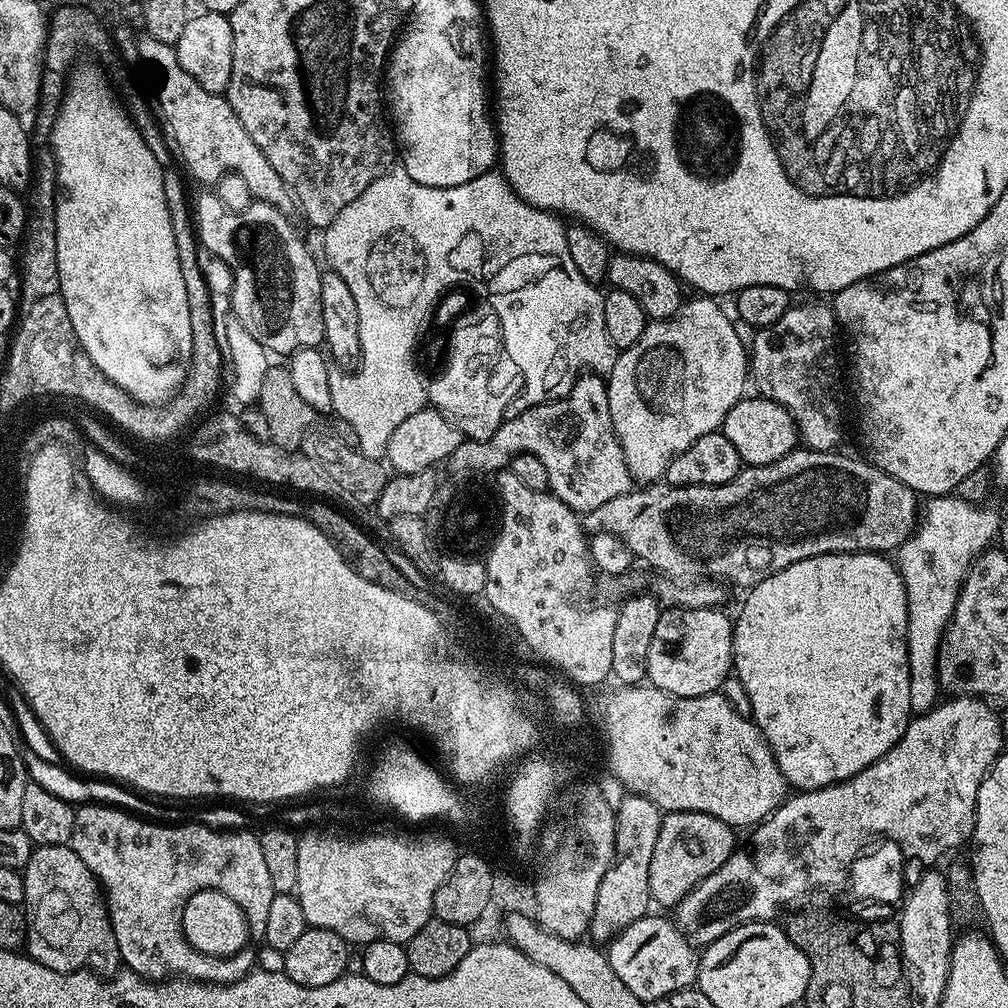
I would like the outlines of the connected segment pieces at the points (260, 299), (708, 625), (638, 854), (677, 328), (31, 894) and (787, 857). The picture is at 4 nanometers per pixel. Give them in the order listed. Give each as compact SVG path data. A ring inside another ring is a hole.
M204 190L194 200L194 231L199 243L211 254L217 255L232 271L231 311L261 346L272 354L291 354L300 348L315 348L324 344L320 285L322 268L316 265L303 238L296 233L295 226L288 219L274 205L263 202L250 203L241 212L227 209L212 190Z
M671 607L661 611L654 638L650 641L650 658L646 658L647 683L682 698L721 691L724 679L733 671L733 621L730 616L728 620L720 608Z
M628 794L625 797L620 804L620 809L617 807L614 812L616 817L616 859L606 870L606 874L602 878L602 886L598 886L598 898L594 902L594 914L590 925L591 939L600 946L607 945L618 934L622 934L622 930L626 930L626 926L649 915L648 904L653 903L650 894L650 858L654 858L654 846L658 843L662 810L644 796Z
M703 294L697 295L695 298L697 300L692 300L689 304L688 301L681 303L679 310L669 320L654 320L649 322L642 334L642 338L638 338L638 342L634 342L634 346L623 349L617 355L612 369L606 373L612 425L616 431L616 437L620 440L620 445L623 448L623 456L626 458L627 468L632 474L633 481L638 484L657 483L664 476L674 457L677 457L682 451L689 449L704 434L721 431L724 427L726 414L730 414L732 407L740 400L743 400L746 395L744 383L747 385L750 380L750 352L746 345L738 338L733 317L731 315L728 317L716 305L719 303L715 299Z
M68 844L33 847L30 858L22 871L26 886L22 907L31 931L40 939L32 938L27 941L27 955L55 972L87 970L108 978L121 971L122 961L118 942L114 938L112 919L108 917L108 905L102 895L100 882L96 879L96 875L88 869L86 862L78 858L76 851Z
M957 696L955 698L948 698L945 699L945 704L943 702L937 703L935 706L928 709L927 712L922 712L916 715L913 715L912 719L908 721L908 728L905 730L905 732L902 734L902 738L899 742L894 745L894 747L885 754L882 758L878 758L873 764L870 766L866 766L866 770L862 770L858 774L854 774L852 777L850 777L848 780L843 780L840 784L831 784L830 786L826 786L825 788L810 788L807 790L800 790L797 791L795 794L796 796L789 795L787 799L781 803L780 807L776 809L775 812L772 813L771 816L768 817L766 820L761 820L759 824L755 825L751 829L750 835L752 837L748 840L748 845L737 847L736 851L732 853L732 857L728 859L728 861L725 862L725 864L722 865L722 867L717 870L714 874L710 874L708 877L706 877L702 882L698 882L698 886L694 886L694 890L690 890L690 894L686 894L686 898L682 898L682 902L678 905L676 905L674 909L674 919L676 921L676 925L678 925L682 931L684 931L685 936L688 937L689 940L692 941L693 944L697 946L707 946L710 944L713 944L715 940L718 938L722 938L722 934L726 934L731 930L732 928L737 928L738 926L742 926L743 924L751 924L753 922L772 922L777 919L776 915L779 914L780 911L783 910L783 908L791 909L793 906L791 904L796 904L799 902L799 900L804 900L807 898L808 895L811 894L811 892L820 892L823 890L823 888L832 888L835 886L835 884L843 885L846 880L846 873L851 869L852 864L855 862L856 857L859 856L861 853L865 851L875 841L877 838L883 838L886 840L893 840L898 844L898 846L901 848L901 850L904 852L905 857L911 858L912 856L916 860L936 860L939 858L940 855L943 854L943 852L948 852L951 850L951 848L956 848L960 844L960 839L965 839L966 836L966 829L971 830L971 828L974 826L974 822L976 821L976 795L978 794L978 786L983 782L983 780L986 779L988 775L988 771L990 770L990 766L993 764L994 761L997 760L997 758L1000 756L1002 749L1005 747L1004 744L1004 732L1002 729L1000 729L1000 720L998 717L996 717L997 709L993 707L989 701L980 699L979 696Z

